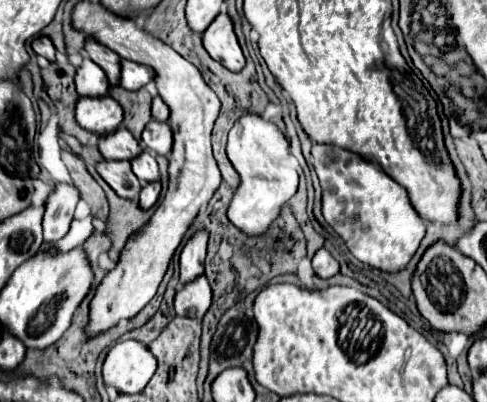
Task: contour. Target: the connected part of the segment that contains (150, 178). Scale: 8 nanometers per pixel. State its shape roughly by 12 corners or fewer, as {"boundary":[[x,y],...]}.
{"boundary":[[148,148],[132,160],[140,182],[160,178],[156,158]]}

